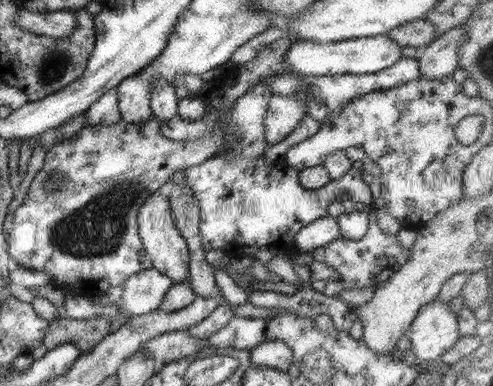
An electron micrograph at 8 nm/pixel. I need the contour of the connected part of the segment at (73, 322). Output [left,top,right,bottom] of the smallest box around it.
[42,316,112,353]

